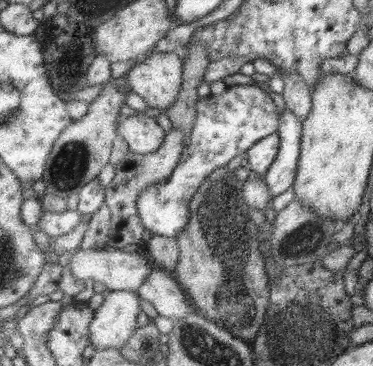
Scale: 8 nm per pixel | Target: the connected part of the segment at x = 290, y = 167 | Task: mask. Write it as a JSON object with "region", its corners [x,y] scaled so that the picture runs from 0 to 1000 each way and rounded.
{"region":[[[764,292],[743,358],[753,374],[751,413],[708,484],[729,541],[786,511],[807,410],[810,355],[812,333],[804,320]]]}

